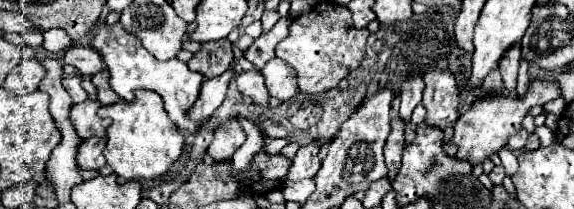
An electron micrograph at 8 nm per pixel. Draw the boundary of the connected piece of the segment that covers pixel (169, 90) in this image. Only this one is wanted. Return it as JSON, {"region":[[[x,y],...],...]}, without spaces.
{"region":[[[121,23],[115,25],[103,25],[97,35],[91,39],[91,47],[101,55],[103,63],[107,65],[109,71],[109,83],[111,89],[125,101],[131,101],[137,89],[149,89],[161,95],[163,105],[167,115],[171,117],[171,121],[181,129],[187,131],[189,135],[199,133],[199,125],[191,119],[187,119],[187,111],[191,107],[191,103],[199,97],[199,87],[203,83],[203,75],[191,71],[187,67],[187,63],[179,61],[177,57],[169,59],[169,61],[159,61],[155,59],[143,45],[141,41],[133,35],[127,33]]]}

